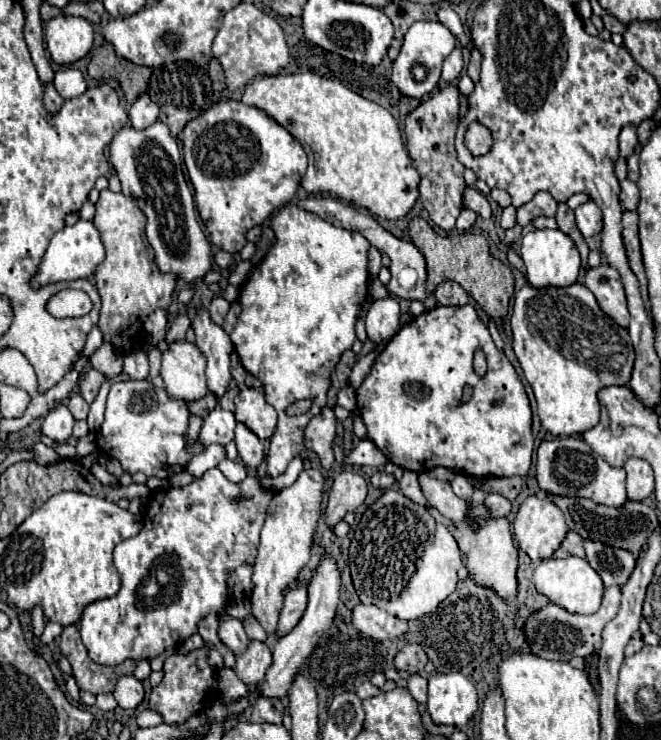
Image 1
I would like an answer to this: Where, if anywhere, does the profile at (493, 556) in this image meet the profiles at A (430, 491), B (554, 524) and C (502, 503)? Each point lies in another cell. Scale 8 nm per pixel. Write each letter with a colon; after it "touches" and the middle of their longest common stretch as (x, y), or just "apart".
A: touches (454, 522)
B: touches (513, 536)
C: touches (491, 512)

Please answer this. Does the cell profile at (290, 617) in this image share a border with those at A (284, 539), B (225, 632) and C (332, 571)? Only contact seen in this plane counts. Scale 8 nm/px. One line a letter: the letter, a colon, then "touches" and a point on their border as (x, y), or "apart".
A: touches (278, 614)
B: apart
C: touches (301, 615)

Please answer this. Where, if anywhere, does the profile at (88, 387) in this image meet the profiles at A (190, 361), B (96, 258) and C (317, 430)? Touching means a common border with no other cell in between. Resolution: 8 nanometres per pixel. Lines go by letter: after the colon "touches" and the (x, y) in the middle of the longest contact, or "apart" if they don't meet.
A: apart
B: apart
C: apart

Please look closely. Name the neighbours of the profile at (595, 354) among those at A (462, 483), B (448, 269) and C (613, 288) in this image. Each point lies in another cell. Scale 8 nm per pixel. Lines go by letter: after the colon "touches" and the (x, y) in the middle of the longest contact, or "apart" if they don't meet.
A: apart
B: touches (512, 298)
C: touches (601, 308)

